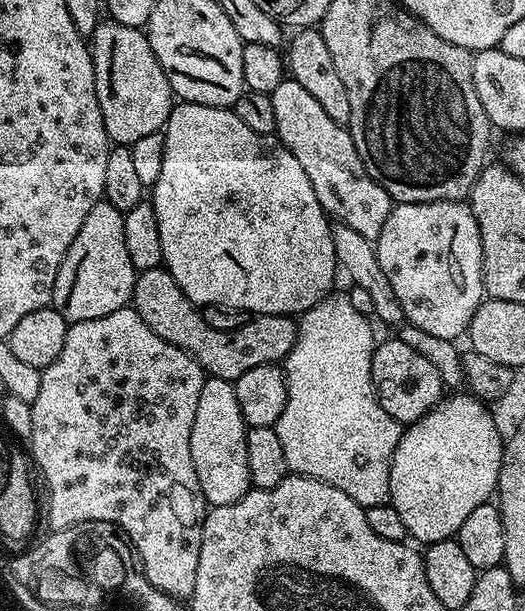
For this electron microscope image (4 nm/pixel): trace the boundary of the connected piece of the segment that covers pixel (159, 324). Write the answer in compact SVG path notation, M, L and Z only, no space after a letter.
M165 266L153 267L135 278L132 306L156 337L164 337L164 341L187 351L207 376L216 379L233 381L248 373L248 369L256 369L256 365L281 364L298 336L298 324L289 315L254 315L251 323L240 324L238 331L213 327L176 285Z

